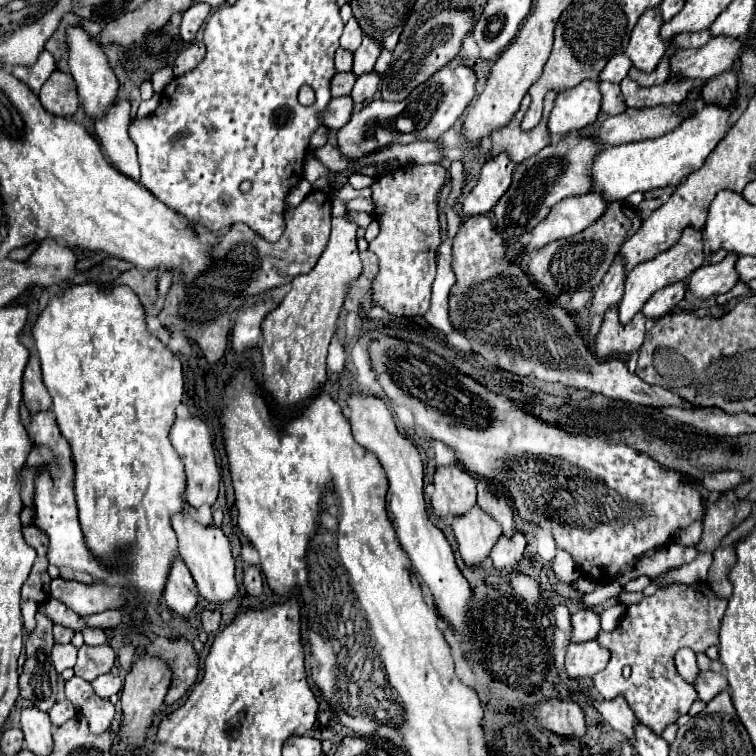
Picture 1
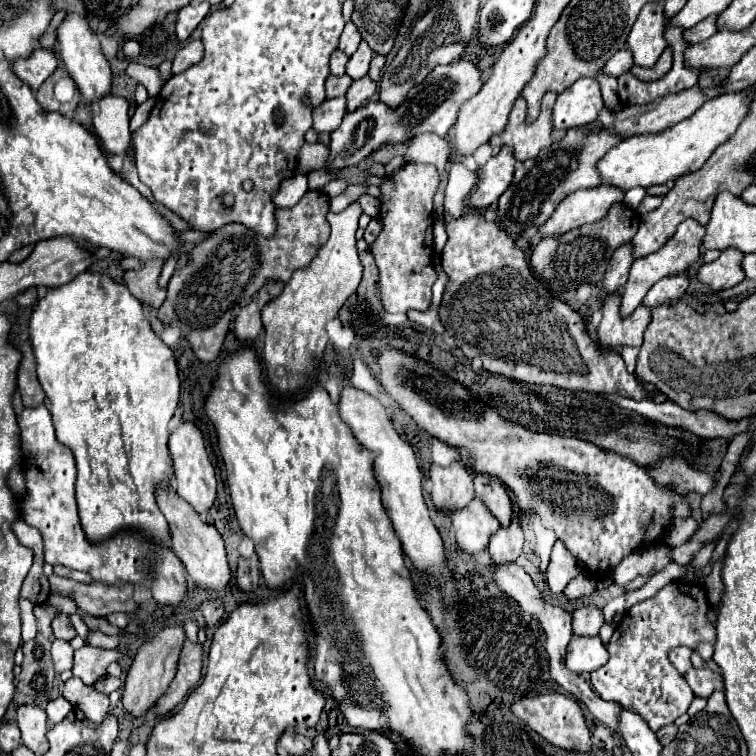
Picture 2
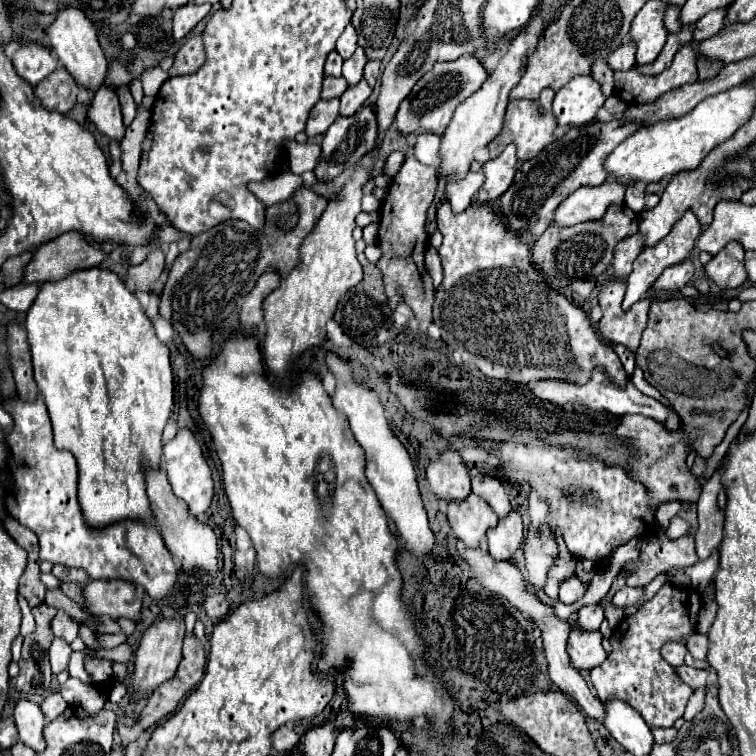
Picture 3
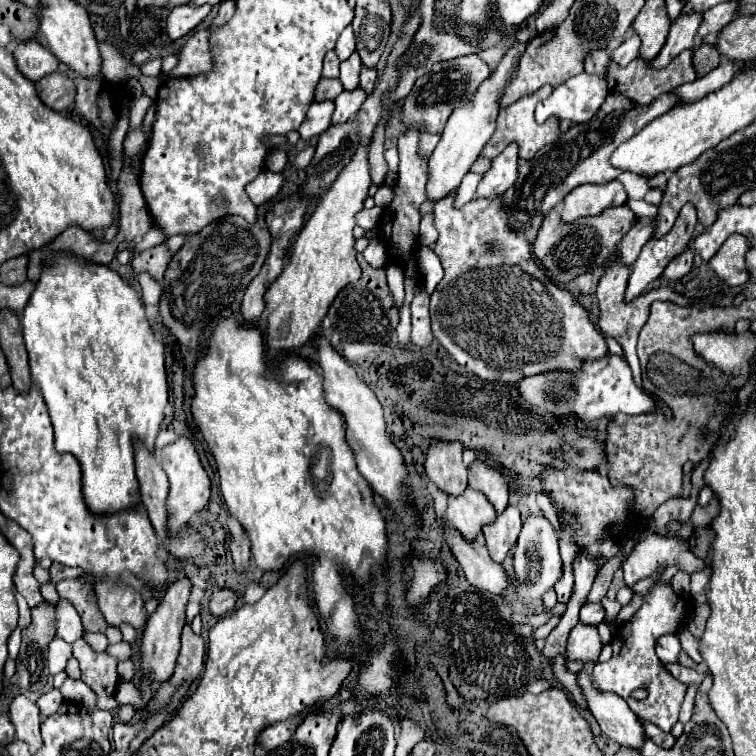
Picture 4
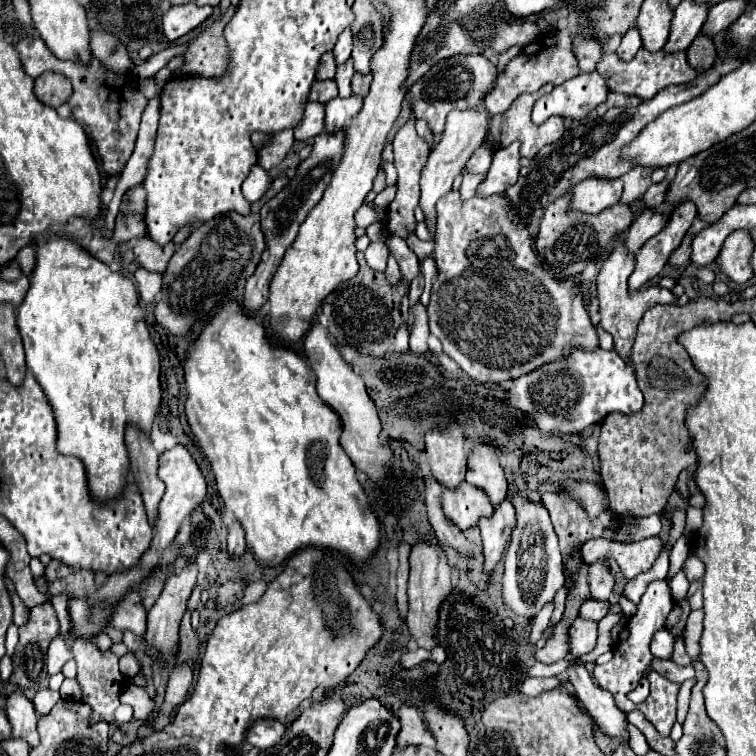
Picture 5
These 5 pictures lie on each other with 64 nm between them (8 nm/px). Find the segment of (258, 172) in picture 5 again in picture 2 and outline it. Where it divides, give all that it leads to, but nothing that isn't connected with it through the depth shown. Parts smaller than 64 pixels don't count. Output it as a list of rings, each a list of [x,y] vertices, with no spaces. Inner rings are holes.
[[[294,174],[294,176],[280,182],[278,192],[272,194],[272,202],[274,202],[276,208],[294,206],[296,200],[300,200],[300,196],[304,196],[306,190],[308,190],[306,176],[304,174]]]

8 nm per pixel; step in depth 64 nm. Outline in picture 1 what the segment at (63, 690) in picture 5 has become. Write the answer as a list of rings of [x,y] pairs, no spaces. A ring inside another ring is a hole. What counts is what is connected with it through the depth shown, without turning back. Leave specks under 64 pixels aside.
[[[78,676],[70,678],[66,682],[66,698],[74,704],[74,708],[82,716],[86,716],[90,730],[94,734],[102,734],[112,724],[112,718],[114,718],[112,702],[106,698],[100,698],[86,680]]]

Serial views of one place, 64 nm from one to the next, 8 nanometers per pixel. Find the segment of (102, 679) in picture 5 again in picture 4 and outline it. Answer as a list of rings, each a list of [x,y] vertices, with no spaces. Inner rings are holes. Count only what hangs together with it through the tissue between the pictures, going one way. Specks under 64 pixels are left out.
[[[84,638],[76,640],[72,648],[74,648],[74,658],[80,664],[82,672],[80,680],[88,684],[88,688],[92,688],[92,692],[96,694],[96,708],[112,712],[118,706],[114,698],[116,688],[120,684],[116,672],[118,660],[114,656],[108,656],[106,652],[94,652]]]

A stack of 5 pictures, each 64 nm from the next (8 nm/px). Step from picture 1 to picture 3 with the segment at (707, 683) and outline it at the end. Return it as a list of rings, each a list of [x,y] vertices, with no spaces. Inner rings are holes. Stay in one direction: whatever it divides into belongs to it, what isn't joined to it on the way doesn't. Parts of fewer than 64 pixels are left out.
[[[680,666],[674,668],[676,674],[690,686],[690,688],[706,688],[706,678],[708,678],[708,670],[696,670],[690,666]]]

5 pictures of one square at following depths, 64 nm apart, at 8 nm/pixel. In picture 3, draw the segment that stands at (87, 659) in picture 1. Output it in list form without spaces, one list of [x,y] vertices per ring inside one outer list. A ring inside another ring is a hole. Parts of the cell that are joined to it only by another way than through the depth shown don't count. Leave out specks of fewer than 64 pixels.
[[[124,642],[124,644],[120,644],[118,648],[110,648],[110,650],[98,650],[98,652],[90,652],[92,656],[96,656],[96,658],[106,658],[106,660],[112,660],[112,662],[128,662],[130,660],[130,656],[132,656],[132,650],[130,650],[130,646]],[[72,652],[68,672],[70,672],[70,676],[74,676],[74,678],[78,678],[82,682],[90,682],[90,676],[84,670],[84,654],[82,652]]]

